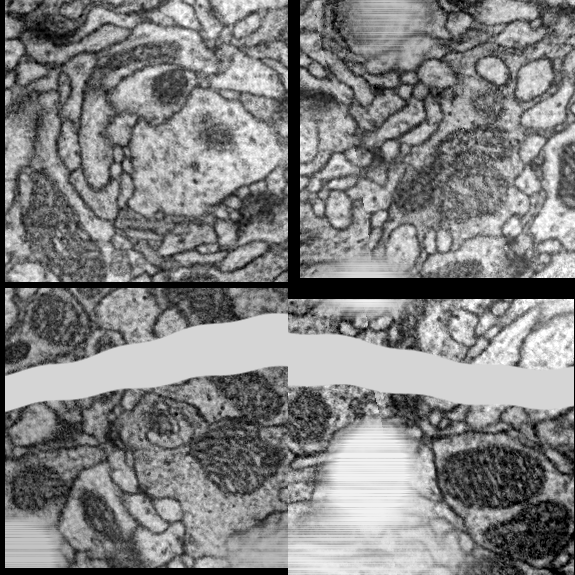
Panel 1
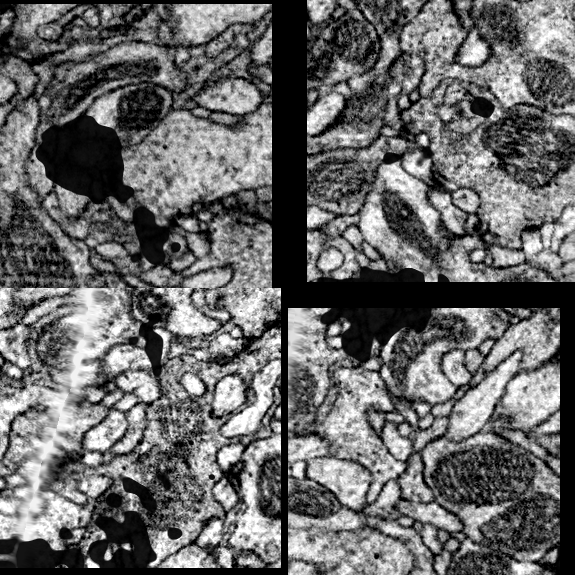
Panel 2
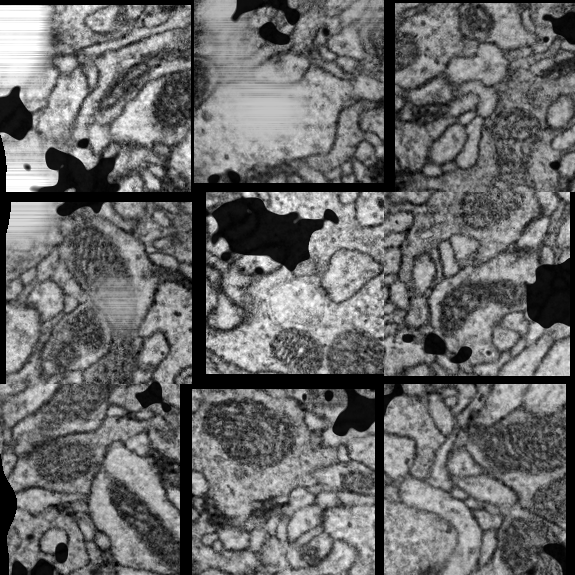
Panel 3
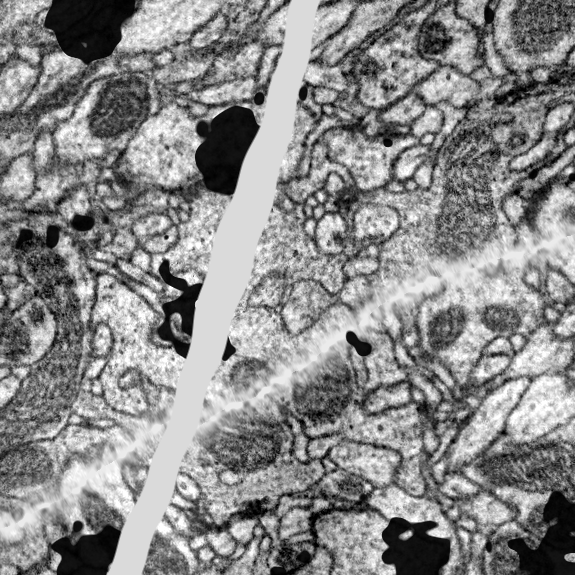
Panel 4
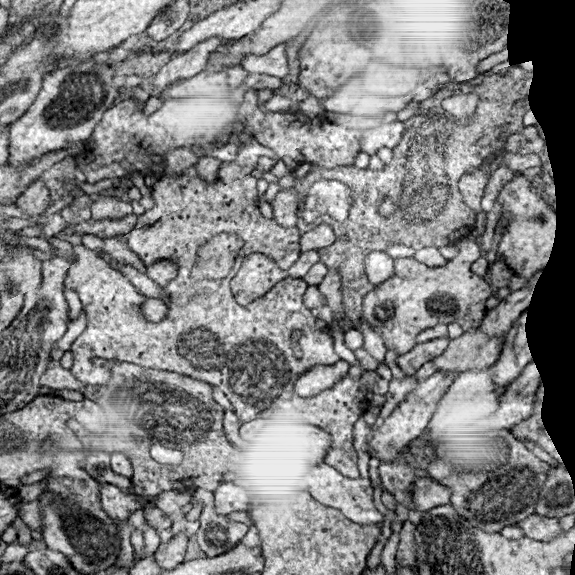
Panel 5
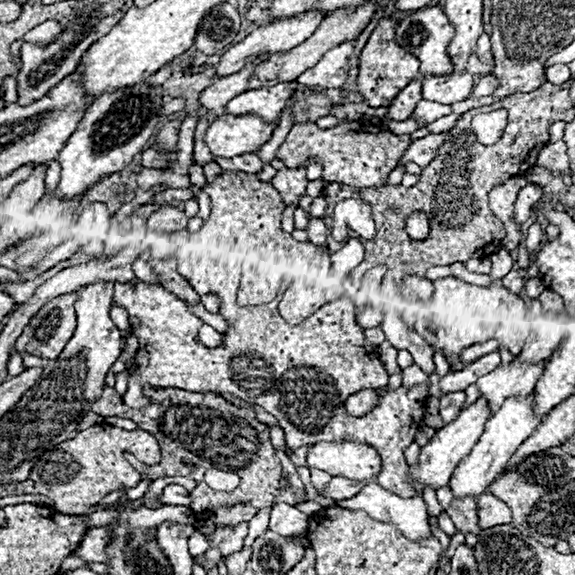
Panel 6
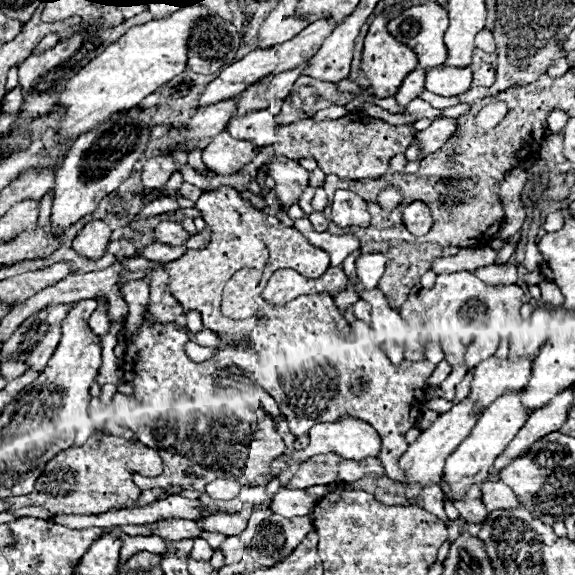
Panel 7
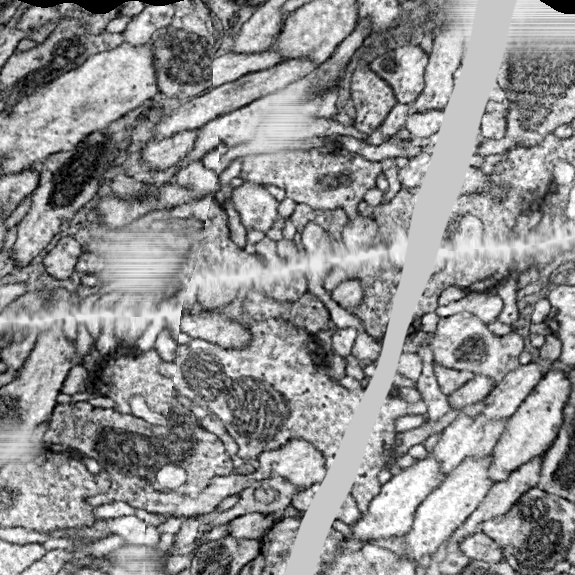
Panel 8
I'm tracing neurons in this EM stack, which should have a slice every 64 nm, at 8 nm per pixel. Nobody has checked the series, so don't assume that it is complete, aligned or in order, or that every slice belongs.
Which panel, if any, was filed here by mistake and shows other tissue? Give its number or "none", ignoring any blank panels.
none

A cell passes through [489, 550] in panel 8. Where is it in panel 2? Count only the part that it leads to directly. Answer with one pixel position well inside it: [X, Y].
[430, 514]

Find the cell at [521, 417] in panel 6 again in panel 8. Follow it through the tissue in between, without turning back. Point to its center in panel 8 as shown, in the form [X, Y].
[441, 516]

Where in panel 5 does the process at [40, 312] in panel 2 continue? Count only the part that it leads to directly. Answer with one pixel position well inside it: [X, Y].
[125, 137]

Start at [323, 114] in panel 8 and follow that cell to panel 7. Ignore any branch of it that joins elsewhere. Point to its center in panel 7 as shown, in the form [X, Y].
[333, 63]

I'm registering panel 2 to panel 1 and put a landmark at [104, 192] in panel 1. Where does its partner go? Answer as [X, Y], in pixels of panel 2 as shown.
[80, 209]

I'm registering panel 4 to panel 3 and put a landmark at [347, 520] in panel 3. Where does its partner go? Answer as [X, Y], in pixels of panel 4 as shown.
[332, 527]

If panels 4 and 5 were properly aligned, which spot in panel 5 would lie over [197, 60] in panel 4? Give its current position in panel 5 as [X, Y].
[160, 48]

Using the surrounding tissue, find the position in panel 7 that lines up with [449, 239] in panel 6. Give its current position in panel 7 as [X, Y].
[448, 228]

